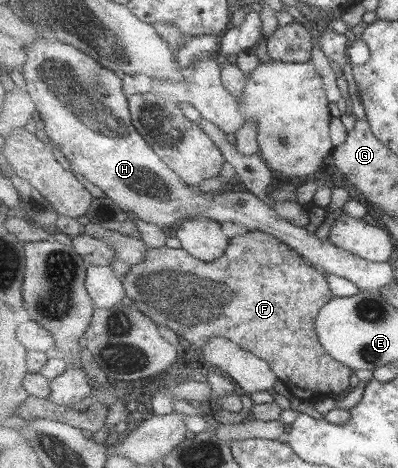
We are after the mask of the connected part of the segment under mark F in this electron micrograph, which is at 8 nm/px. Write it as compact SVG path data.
M249 230L247 233L235 235L230 238L230 244L228 245L225 255L211 263L192 257L192 255L183 248L168 248L166 245L159 248L150 248L148 254L146 254L146 260L140 262L140 264L132 265L132 270L130 271L126 279L122 282L127 291L127 296L133 301L133 304L136 304L146 316L155 320L159 325L164 324L164 326L169 326L172 330L197 347L202 349L202 346L206 346L208 340L210 340L212 336L230 338L232 342L240 344L242 348L248 348L248 352L256 352L256 356L259 356L262 360L268 361L268 364L270 364L276 375L279 376L279 380L286 386L287 390L300 400L317 402L328 399L333 395L341 397L349 391L350 384L352 384L350 380L352 380L353 368L336 360L336 358L324 348L324 345L320 342L318 333L316 333L316 316L319 316L322 307L326 306L326 304L335 297L332 296L332 292L330 292L328 278L326 278L324 270L319 270L316 266L311 265L299 252L296 252L288 243L284 243L284 241L281 241L278 237L262 230Z

